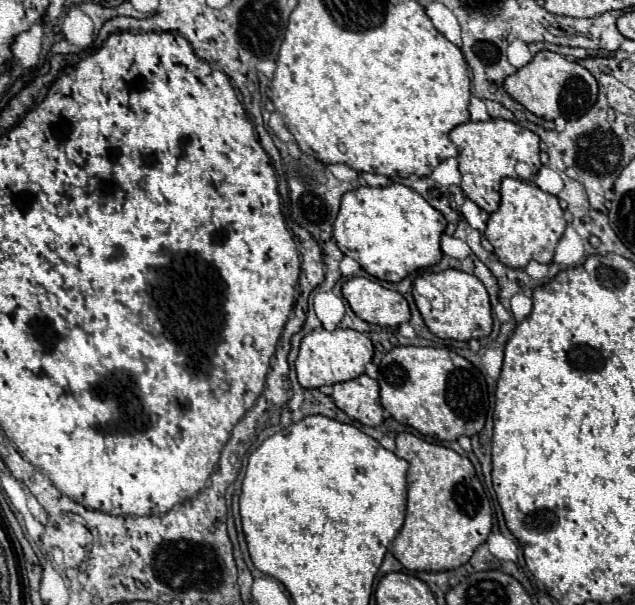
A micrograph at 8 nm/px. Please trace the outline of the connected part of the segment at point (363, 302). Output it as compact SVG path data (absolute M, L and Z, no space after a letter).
M354 276L342 286L342 294L358 318L380 326L400 326L410 320L406 298L382 284Z

